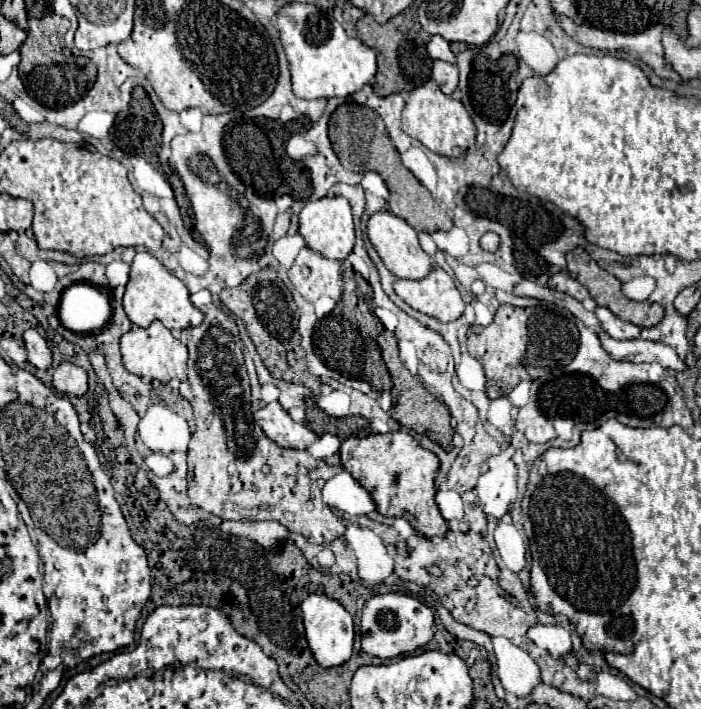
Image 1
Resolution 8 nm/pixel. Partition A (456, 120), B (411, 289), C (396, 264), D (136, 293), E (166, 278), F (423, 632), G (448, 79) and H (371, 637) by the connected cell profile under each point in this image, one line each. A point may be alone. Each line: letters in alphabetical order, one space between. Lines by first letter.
A
B
C
D E
F H
G

